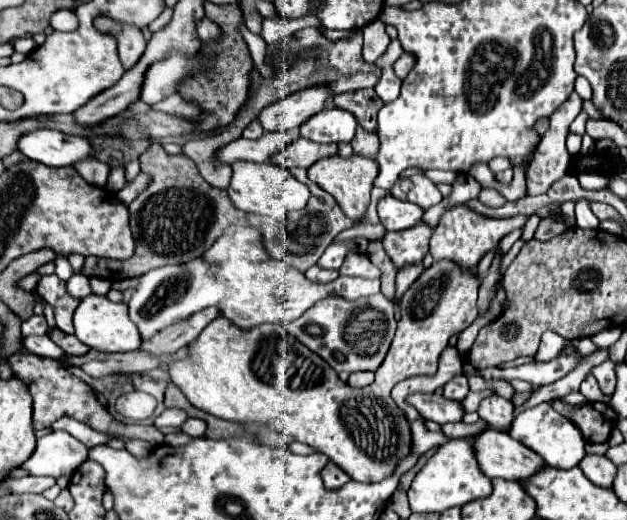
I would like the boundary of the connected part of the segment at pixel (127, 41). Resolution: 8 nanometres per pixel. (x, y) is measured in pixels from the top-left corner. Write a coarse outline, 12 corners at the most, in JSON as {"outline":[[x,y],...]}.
{"outline":[[98,16],[96,28],[116,38],[126,70],[138,62],[146,38],[132,24]]}

